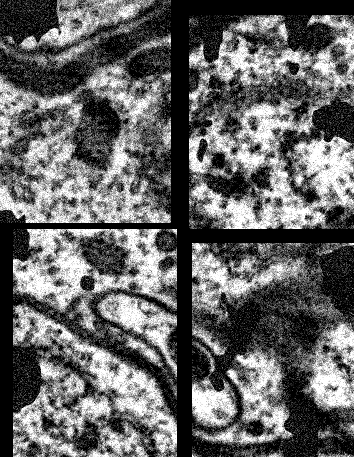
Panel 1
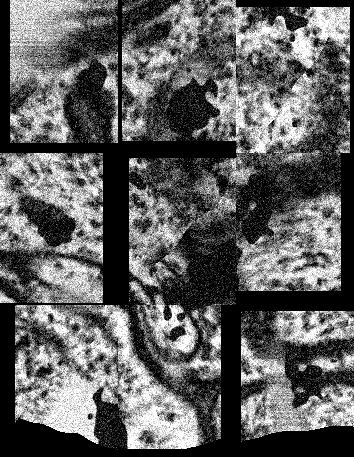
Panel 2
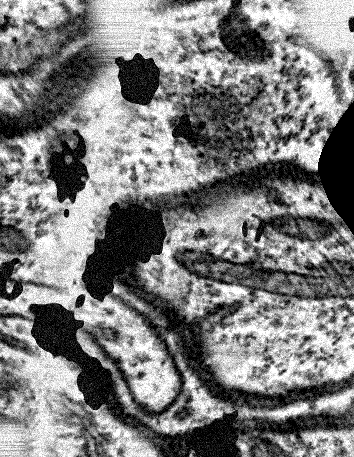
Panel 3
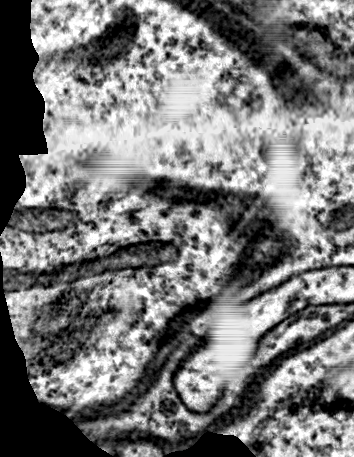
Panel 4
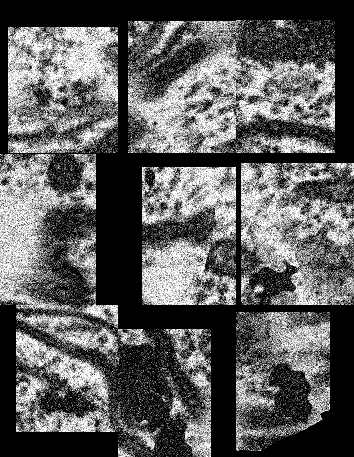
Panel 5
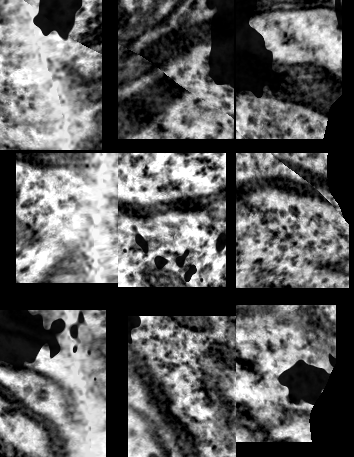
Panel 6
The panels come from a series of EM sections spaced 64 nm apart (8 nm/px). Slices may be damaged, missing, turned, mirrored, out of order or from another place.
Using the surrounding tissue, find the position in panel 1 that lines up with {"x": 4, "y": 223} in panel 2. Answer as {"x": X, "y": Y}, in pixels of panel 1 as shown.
{"x": 53, "y": 258}

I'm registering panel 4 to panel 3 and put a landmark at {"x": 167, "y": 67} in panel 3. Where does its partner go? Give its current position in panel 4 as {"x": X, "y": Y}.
{"x": 193, "y": 62}

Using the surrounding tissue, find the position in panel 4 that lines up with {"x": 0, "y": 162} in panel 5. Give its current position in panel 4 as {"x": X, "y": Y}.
{"x": 344, "y": 146}

